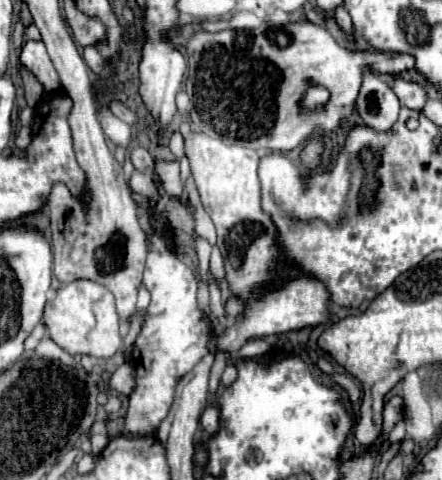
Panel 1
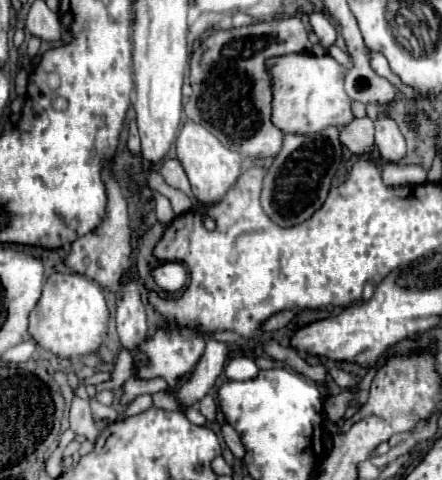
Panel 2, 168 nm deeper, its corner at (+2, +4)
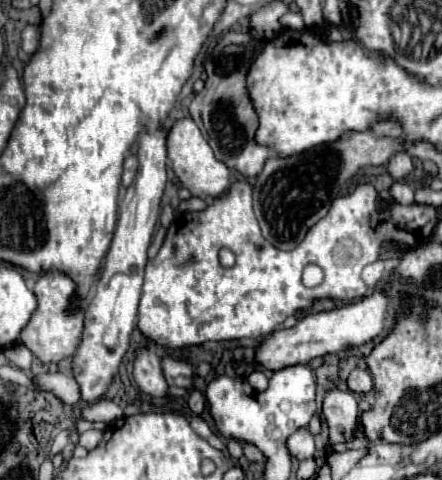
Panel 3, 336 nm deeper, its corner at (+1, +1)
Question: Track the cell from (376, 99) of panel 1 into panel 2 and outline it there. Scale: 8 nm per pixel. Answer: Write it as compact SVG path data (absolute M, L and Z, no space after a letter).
M383 113L375 121L375 143L377 143L379 153L385 161L397 163L407 155L405 137L401 135L397 123Z

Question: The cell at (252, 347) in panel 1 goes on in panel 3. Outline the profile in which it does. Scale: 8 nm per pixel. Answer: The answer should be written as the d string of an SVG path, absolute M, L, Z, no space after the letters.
M328 388L322 398L322 416L330 430L330 442L350 440L358 424L358 402L352 392Z

